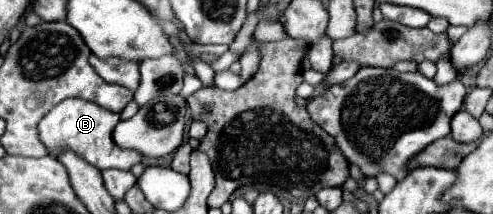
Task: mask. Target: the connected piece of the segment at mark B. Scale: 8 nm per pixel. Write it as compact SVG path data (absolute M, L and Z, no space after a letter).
M69 98L43 116L43 120L39 122L39 138L47 146L47 152L55 158L63 150L71 150L97 170L109 170L109 168L129 170L131 166L141 162L141 154L137 154L135 150L123 150L113 142L111 132L119 120L121 120L119 114L109 112L93 102L81 98Z

